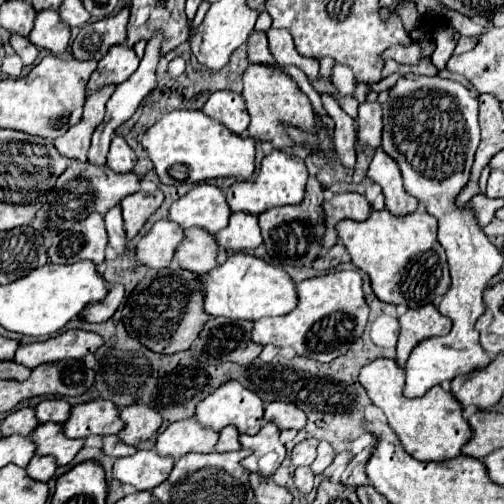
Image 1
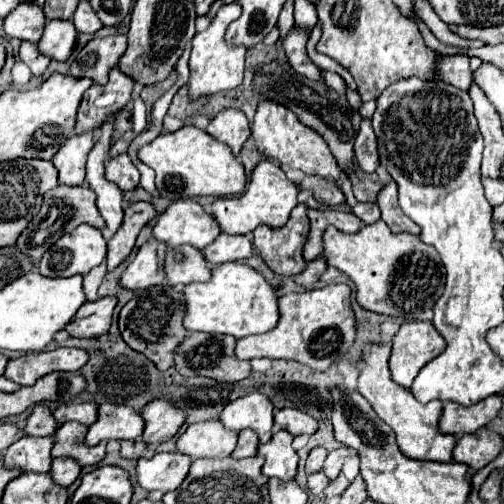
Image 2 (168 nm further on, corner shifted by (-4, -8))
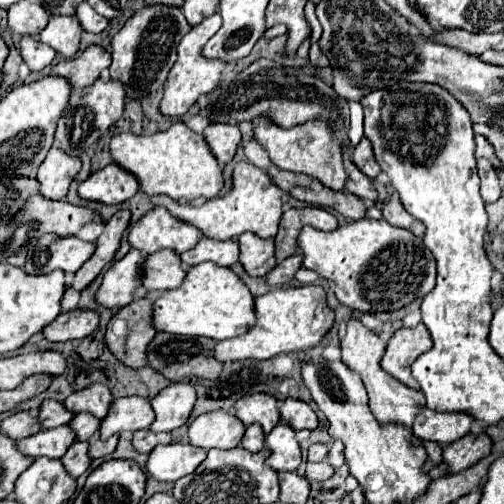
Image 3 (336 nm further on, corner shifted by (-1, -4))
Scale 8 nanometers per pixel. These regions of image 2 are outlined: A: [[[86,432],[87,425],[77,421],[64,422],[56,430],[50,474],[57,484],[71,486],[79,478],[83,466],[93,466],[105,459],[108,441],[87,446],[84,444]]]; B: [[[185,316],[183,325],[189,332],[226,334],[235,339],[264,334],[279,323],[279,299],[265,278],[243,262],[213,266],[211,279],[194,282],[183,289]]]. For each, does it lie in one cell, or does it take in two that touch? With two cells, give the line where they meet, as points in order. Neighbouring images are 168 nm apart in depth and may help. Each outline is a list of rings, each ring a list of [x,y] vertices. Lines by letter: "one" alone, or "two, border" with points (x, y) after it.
A: two, border (53, 459), (58, 456), (67, 455), (82, 466)
B: one

